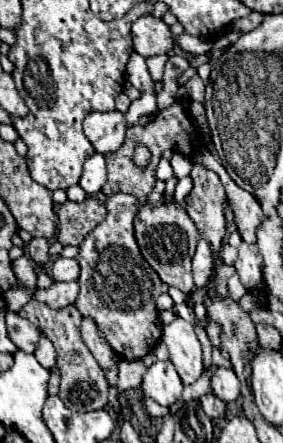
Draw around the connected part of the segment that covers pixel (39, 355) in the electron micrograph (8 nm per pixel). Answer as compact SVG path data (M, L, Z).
M41 334L41 340L39 340L39 346L35 350L35 358L47 370L51 370L55 366L55 348L43 334Z

